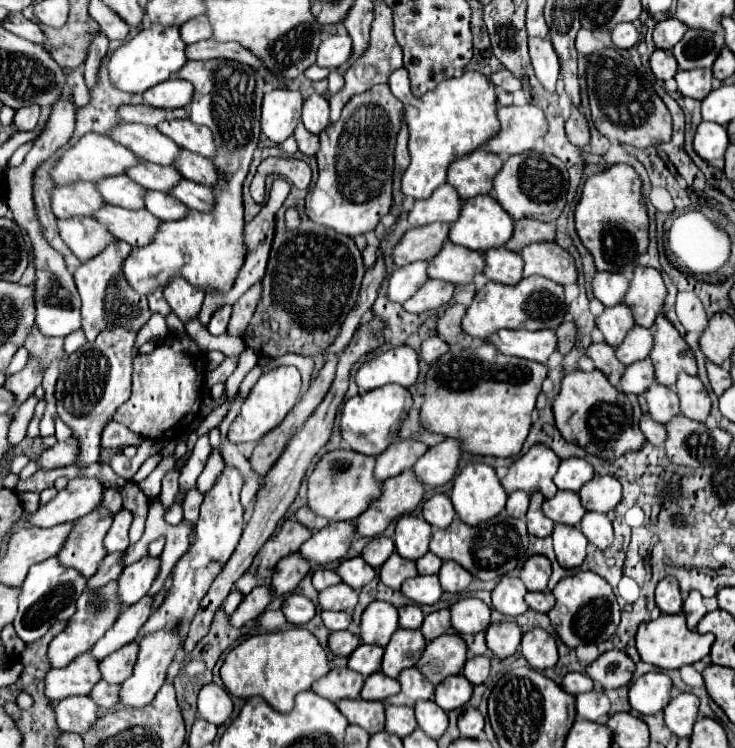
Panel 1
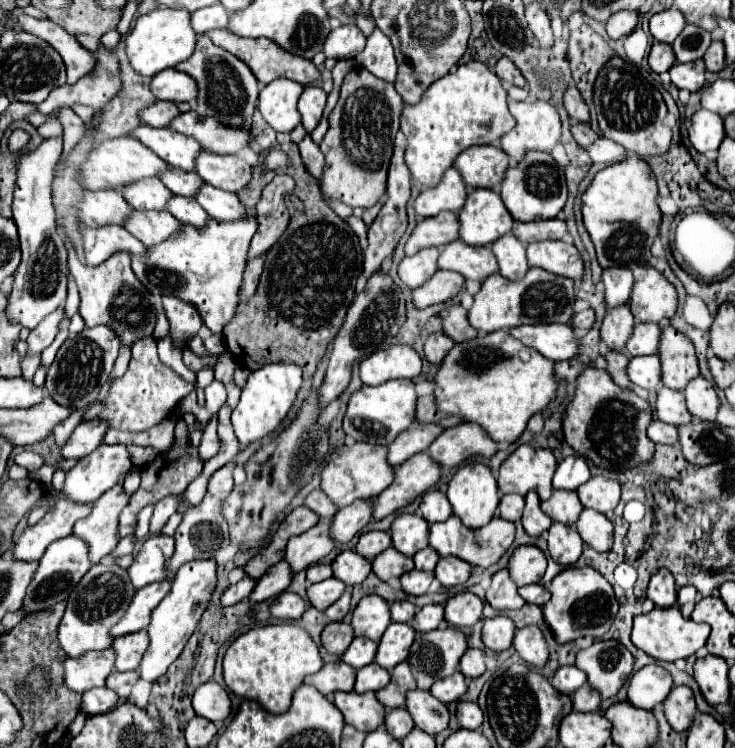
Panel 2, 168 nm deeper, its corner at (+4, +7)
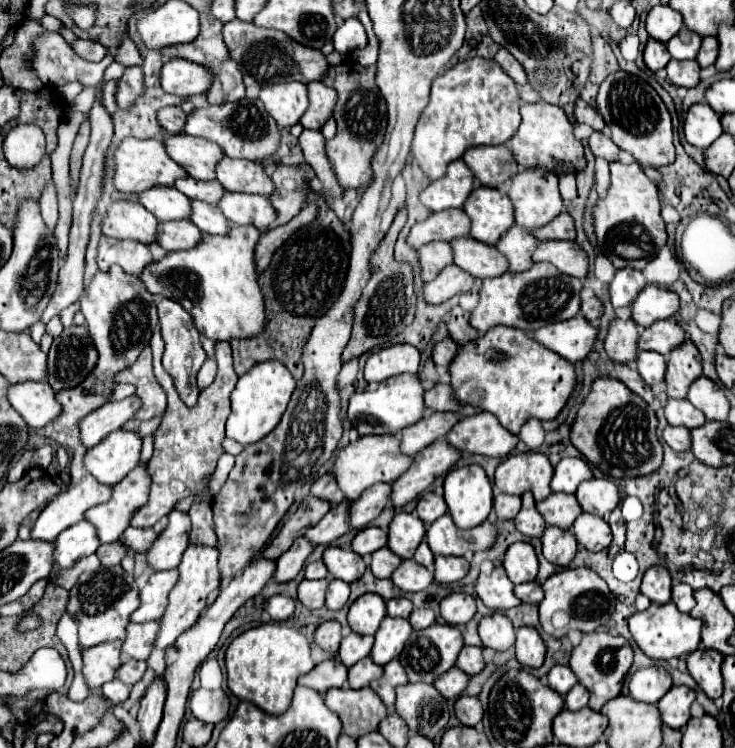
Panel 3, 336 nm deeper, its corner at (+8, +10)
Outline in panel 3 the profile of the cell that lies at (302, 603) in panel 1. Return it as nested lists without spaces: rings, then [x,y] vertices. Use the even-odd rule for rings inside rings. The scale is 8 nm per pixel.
[[[276,594],[266,600],[264,610],[270,614],[274,622],[286,622],[294,614],[294,600],[286,594]]]

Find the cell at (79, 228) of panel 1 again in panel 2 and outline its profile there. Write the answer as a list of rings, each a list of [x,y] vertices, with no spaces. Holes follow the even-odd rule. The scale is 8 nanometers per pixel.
[[[102,225],[100,229],[82,227],[82,237],[86,265],[94,267],[104,263],[116,251],[128,251],[130,255],[146,253],[146,247],[120,225]]]

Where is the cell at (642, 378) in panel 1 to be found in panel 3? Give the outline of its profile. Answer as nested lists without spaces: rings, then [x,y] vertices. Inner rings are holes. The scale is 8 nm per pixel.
[[[640,352],[636,358],[636,370],[646,384],[654,386],[664,380],[664,356],[656,352]]]

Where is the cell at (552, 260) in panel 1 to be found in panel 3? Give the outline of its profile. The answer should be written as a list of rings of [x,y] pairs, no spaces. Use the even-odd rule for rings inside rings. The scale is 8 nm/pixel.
[[[548,240],[540,242],[534,252],[534,262],[550,262],[562,274],[586,278],[588,274],[588,254],[576,244],[566,240]]]

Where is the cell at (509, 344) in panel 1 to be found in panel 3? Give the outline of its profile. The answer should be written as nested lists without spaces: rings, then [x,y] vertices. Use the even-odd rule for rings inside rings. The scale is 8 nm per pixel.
[[[576,316],[564,322],[552,322],[534,332],[534,338],[542,346],[554,350],[570,362],[584,360],[592,352],[596,336],[598,328],[592,326],[584,316]]]

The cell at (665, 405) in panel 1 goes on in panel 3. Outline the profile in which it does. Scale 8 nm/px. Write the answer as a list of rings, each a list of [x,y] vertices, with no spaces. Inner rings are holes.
[[[670,398],[666,404],[666,418],[672,426],[686,426],[688,430],[702,426],[702,422],[706,420],[704,414],[698,408],[694,408],[688,400],[674,400],[674,398]]]

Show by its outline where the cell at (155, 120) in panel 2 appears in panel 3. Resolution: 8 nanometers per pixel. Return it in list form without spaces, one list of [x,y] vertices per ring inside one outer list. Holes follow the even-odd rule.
[[[180,106],[162,108],[162,110],[158,112],[158,120],[160,120],[162,128],[164,128],[168,134],[182,134],[182,132],[184,132],[186,114],[182,112]]]

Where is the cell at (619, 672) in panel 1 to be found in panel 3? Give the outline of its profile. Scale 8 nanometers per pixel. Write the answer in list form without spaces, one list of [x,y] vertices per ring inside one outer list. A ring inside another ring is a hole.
[[[592,632],[584,634],[582,642],[574,646],[572,656],[570,656],[570,668],[576,674],[578,682],[584,684],[584,688],[590,692],[590,702],[588,706],[592,710],[600,710],[604,702],[616,698],[622,690],[624,678],[632,666],[632,648],[626,638],[614,636],[610,632]]]

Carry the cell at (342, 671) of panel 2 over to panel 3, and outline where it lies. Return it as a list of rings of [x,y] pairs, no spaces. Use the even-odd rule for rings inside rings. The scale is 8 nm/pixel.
[[[330,658],[316,664],[314,670],[310,670],[308,674],[300,676],[298,684],[324,694],[328,688],[344,688],[346,678],[348,678],[348,668],[340,660]]]

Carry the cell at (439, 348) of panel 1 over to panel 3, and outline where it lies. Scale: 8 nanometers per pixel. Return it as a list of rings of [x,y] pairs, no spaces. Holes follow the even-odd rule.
[[[446,338],[442,342],[438,342],[434,346],[434,352],[432,352],[432,360],[436,366],[450,366],[452,358],[456,356],[456,350],[458,350],[458,344],[452,340],[452,338]]]

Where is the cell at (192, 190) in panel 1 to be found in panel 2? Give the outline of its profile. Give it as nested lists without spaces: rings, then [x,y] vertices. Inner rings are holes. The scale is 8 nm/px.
[[[204,183],[194,199],[198,201],[198,205],[214,219],[220,219],[220,221],[234,221],[238,217],[244,217],[248,211],[246,207],[238,201],[236,193],[230,193],[230,191],[220,191],[208,183]]]

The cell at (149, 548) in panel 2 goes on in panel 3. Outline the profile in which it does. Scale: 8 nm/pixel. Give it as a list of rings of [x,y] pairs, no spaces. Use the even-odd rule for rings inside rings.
[[[172,510],[168,520],[170,520],[168,528],[160,534],[160,538],[154,542],[154,546],[148,552],[148,564],[154,570],[178,568],[180,558],[188,546],[188,530],[192,526],[188,514]]]

